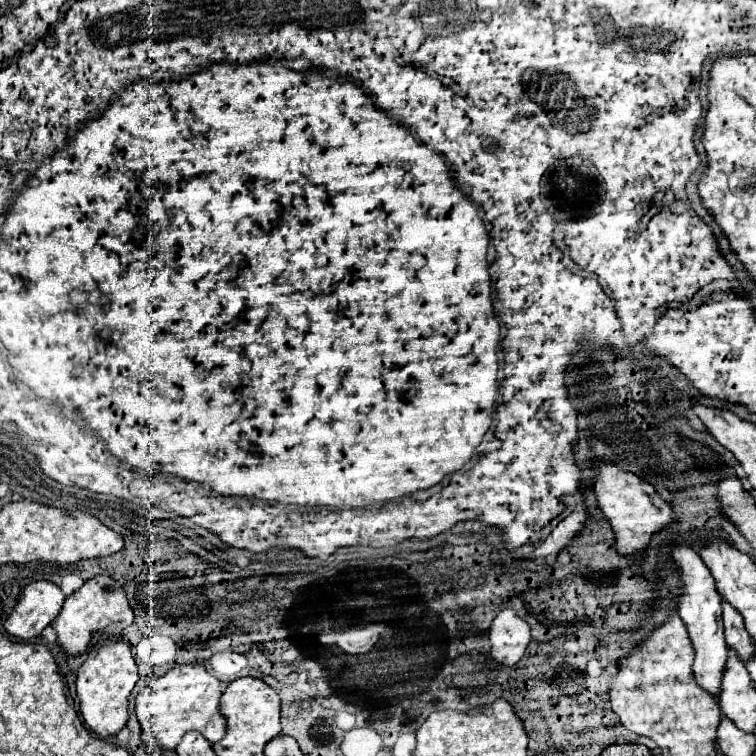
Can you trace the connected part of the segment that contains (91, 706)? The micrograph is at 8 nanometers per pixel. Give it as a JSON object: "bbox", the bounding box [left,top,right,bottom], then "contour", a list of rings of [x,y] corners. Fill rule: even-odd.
{"bbox":[77,640,137,738],"contour":[[[111,640],[99,650],[91,650],[77,672],[77,698],[85,724],[101,738],[115,736],[127,724],[127,700],[137,682],[137,666],[127,644]]]}

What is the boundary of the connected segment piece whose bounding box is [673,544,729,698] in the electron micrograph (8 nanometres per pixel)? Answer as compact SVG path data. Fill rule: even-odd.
M681 544L673 548L673 560L677 562L679 570L681 570L681 582L683 582L683 594L677 598L677 614L683 620L689 638L693 642L695 648L695 660L693 660L693 676L697 680L697 684L711 696L719 698L719 688L721 688L721 678L725 672L725 664L727 664L727 654L729 648L725 644L725 634L723 634L723 620L721 620L721 596L715 588L713 576L709 572L709 568L703 564L703 560L699 558L699 554Z

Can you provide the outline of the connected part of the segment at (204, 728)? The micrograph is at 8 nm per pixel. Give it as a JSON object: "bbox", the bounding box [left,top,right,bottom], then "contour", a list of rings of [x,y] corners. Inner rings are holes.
{"bbox":[135,664,225,754],"contour":[[[177,664],[165,676],[149,682],[135,700],[145,750],[149,754],[155,750],[175,750],[183,734],[191,730],[201,732],[211,744],[219,742],[225,736],[225,718],[219,714],[221,694],[223,684],[215,676],[209,676],[201,664]]]}

